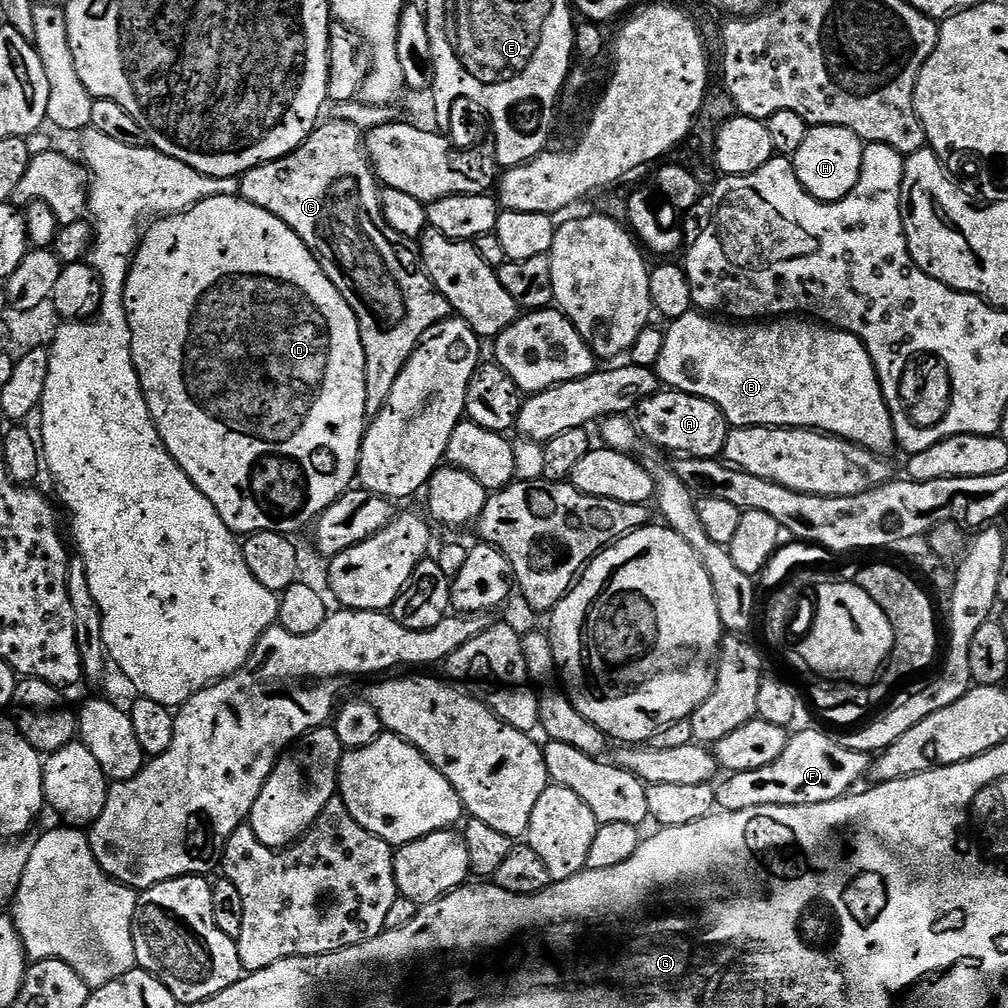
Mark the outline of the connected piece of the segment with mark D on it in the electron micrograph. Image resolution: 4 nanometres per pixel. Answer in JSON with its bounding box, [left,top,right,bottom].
[124,196,369,538]

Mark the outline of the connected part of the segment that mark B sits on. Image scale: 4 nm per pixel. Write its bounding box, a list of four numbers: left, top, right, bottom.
[654,310,897,454]

